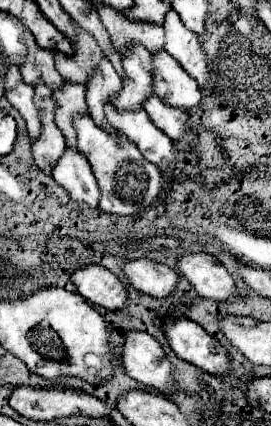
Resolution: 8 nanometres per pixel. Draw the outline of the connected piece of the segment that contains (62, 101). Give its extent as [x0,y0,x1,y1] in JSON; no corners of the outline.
[53,86,89,148]

